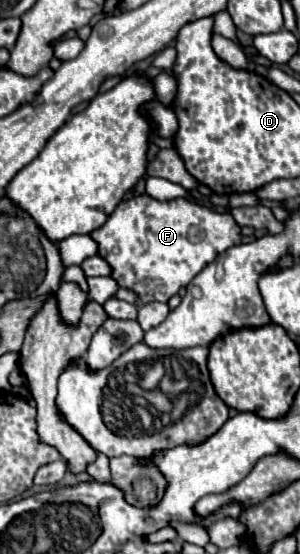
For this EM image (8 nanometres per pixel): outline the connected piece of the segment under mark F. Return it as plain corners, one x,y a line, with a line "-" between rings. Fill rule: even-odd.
148,194
120,202
108,216
108,222
88,236
98,244
98,256
112,268
110,276
116,284
132,290
140,304
168,302
220,252
244,242
240,226
230,214
218,214
186,198
160,202
-
182,210
188,210
188,214
-
192,232
198,236
194,238

